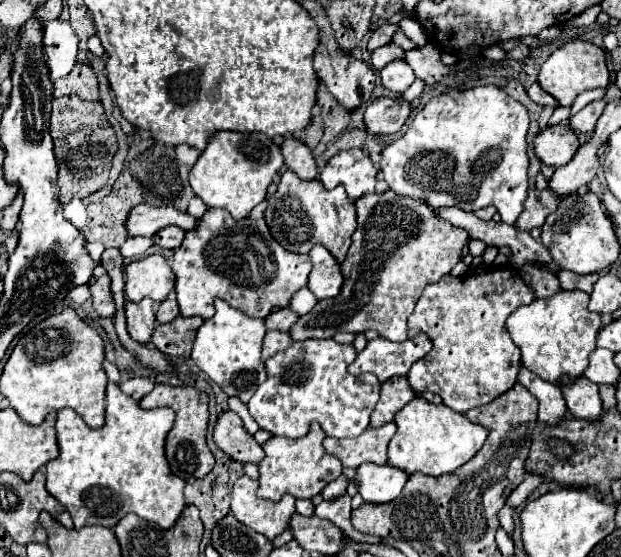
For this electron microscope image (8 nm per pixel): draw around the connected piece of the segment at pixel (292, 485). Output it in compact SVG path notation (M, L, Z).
M318 422L310 424L310 432L302 438L278 438L272 436L262 448L266 452L266 458L260 462L260 488L258 496L268 498L268 500L280 500L284 492L290 492L294 498L314 498L324 490L324 486L332 480L336 480L342 474L342 462L326 454L322 448L324 432Z

